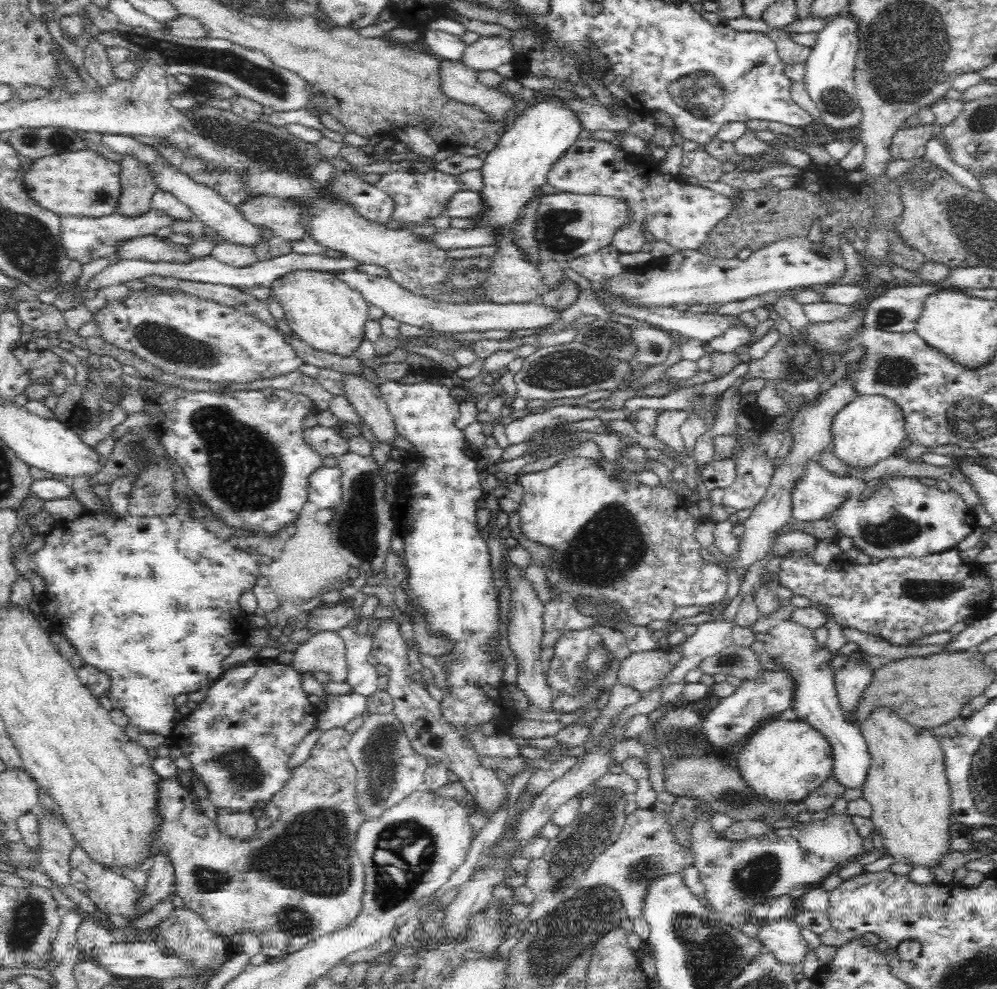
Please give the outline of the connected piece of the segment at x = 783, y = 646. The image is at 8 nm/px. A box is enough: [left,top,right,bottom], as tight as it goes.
[751,564,871,790]

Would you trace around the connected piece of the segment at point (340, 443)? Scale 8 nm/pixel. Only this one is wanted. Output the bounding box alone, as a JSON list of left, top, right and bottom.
[302,425,348,458]

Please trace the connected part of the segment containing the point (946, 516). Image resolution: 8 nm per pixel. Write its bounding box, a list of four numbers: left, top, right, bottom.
[828,475,978,560]

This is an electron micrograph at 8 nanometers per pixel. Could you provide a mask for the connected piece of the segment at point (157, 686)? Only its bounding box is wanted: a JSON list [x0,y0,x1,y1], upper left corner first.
[28,511,259,738]

